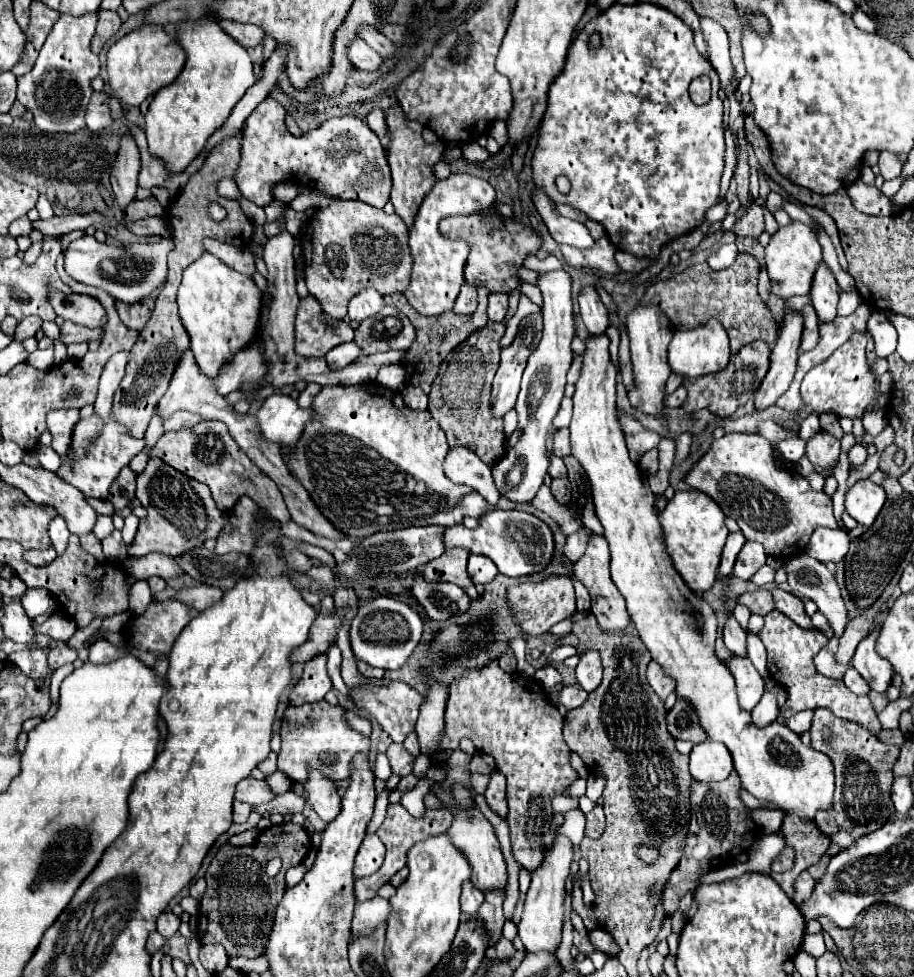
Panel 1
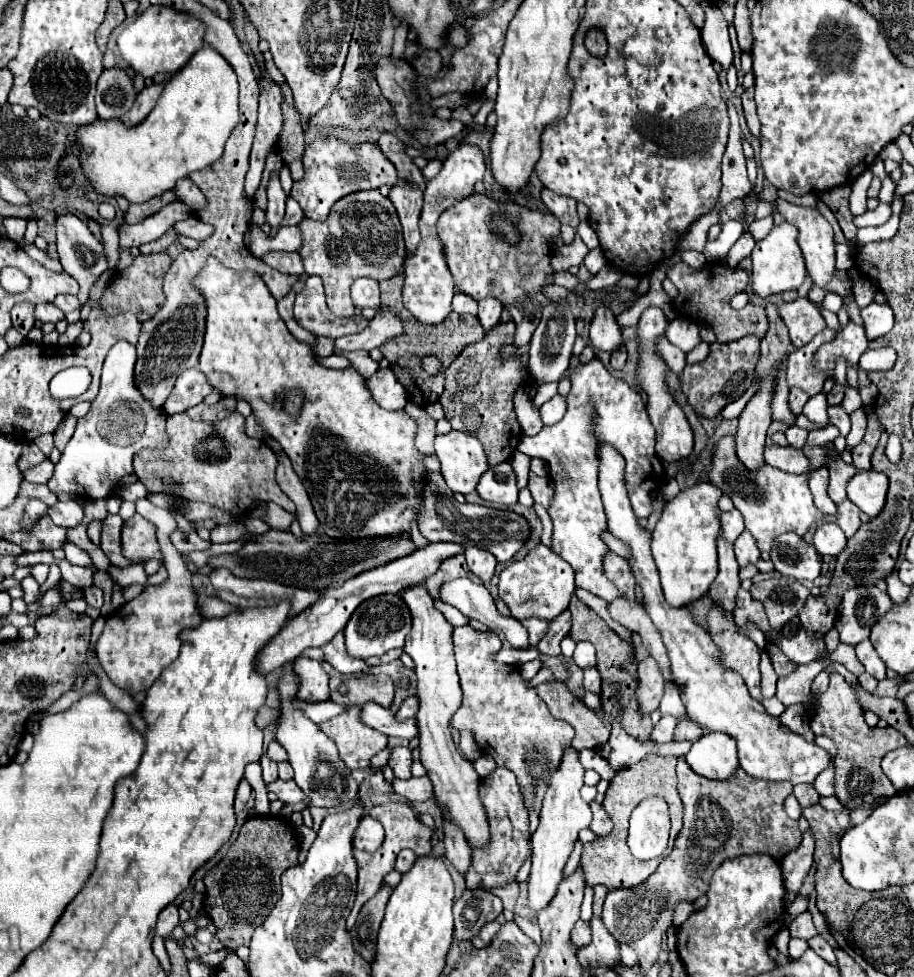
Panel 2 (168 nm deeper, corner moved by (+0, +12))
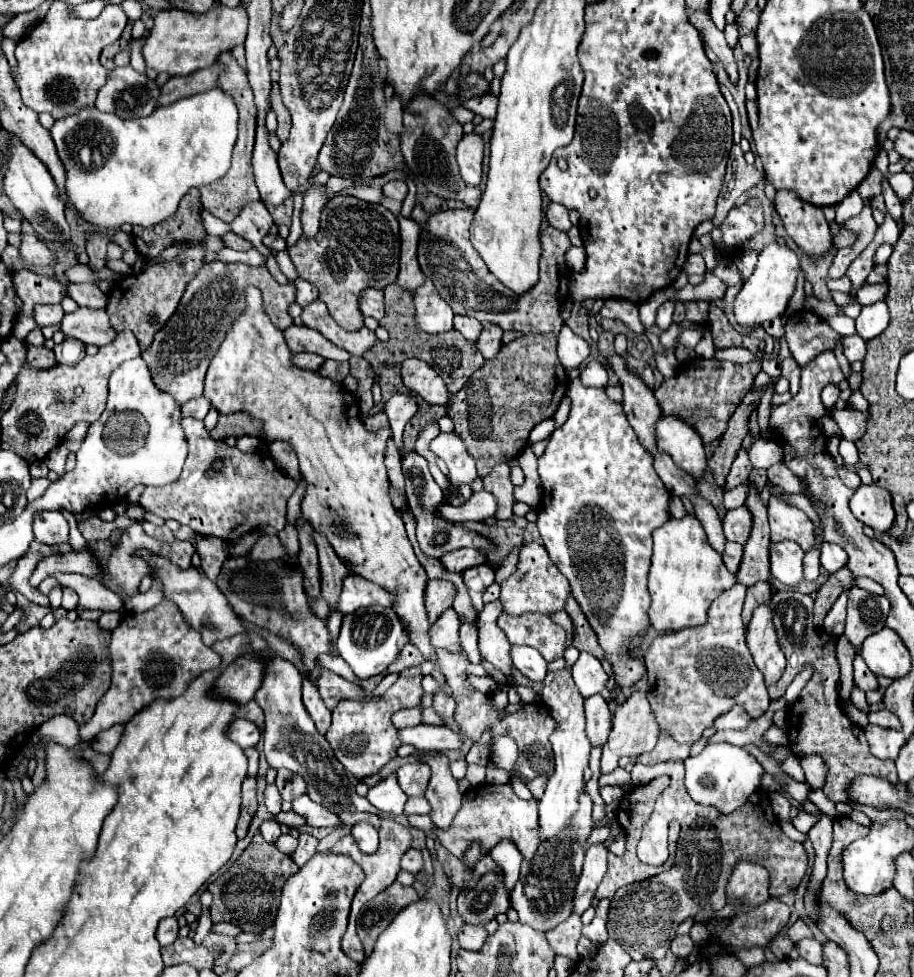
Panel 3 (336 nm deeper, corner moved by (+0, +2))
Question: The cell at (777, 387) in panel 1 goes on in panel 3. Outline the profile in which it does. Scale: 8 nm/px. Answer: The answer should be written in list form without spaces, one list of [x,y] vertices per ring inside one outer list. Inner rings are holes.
[[[747,481],[747,487],[749,495],[745,507],[753,515],[753,529],[745,543],[745,555],[737,571],[737,581],[749,587],[757,581],[769,579],[769,521],[767,507],[761,501],[757,485],[753,481]]]

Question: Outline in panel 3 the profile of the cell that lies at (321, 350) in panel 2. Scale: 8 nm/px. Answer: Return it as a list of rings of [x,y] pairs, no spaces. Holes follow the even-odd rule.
[[[297,353],[293,355],[293,363],[301,369],[309,369],[309,371],[317,371],[323,365],[323,357],[315,355],[315,353]]]

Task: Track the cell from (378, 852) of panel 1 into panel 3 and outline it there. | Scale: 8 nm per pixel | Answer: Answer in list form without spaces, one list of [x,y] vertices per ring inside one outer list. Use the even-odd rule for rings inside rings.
[[[357,823],[357,825],[353,825],[351,835],[355,837],[355,841],[363,853],[375,853],[377,851],[379,837],[377,837],[377,829],[373,825]]]

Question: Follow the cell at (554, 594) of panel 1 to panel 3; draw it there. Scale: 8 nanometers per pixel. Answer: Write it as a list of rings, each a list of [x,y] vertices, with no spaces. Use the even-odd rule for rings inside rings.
[[[525,543],[519,551],[519,563],[515,573],[501,583],[501,603],[503,611],[509,615],[523,615],[523,613],[543,613],[551,615],[565,609],[565,599],[569,599],[569,581],[555,563],[549,559],[545,547],[539,543]]]

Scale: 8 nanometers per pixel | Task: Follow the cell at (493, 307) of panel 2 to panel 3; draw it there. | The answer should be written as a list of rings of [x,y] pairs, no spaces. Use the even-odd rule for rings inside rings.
[[[483,323],[483,331],[477,339],[477,349],[481,351],[481,355],[485,359],[493,359],[501,347],[501,335],[503,335],[503,329],[493,325],[493,323]]]

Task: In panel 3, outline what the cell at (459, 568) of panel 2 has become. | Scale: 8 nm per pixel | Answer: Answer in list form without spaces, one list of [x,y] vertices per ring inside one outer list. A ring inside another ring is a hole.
[[[435,579],[435,581],[427,583],[425,605],[427,605],[427,615],[429,615],[431,623],[435,623],[443,611],[453,607],[455,595],[457,595],[457,589],[447,579]]]

